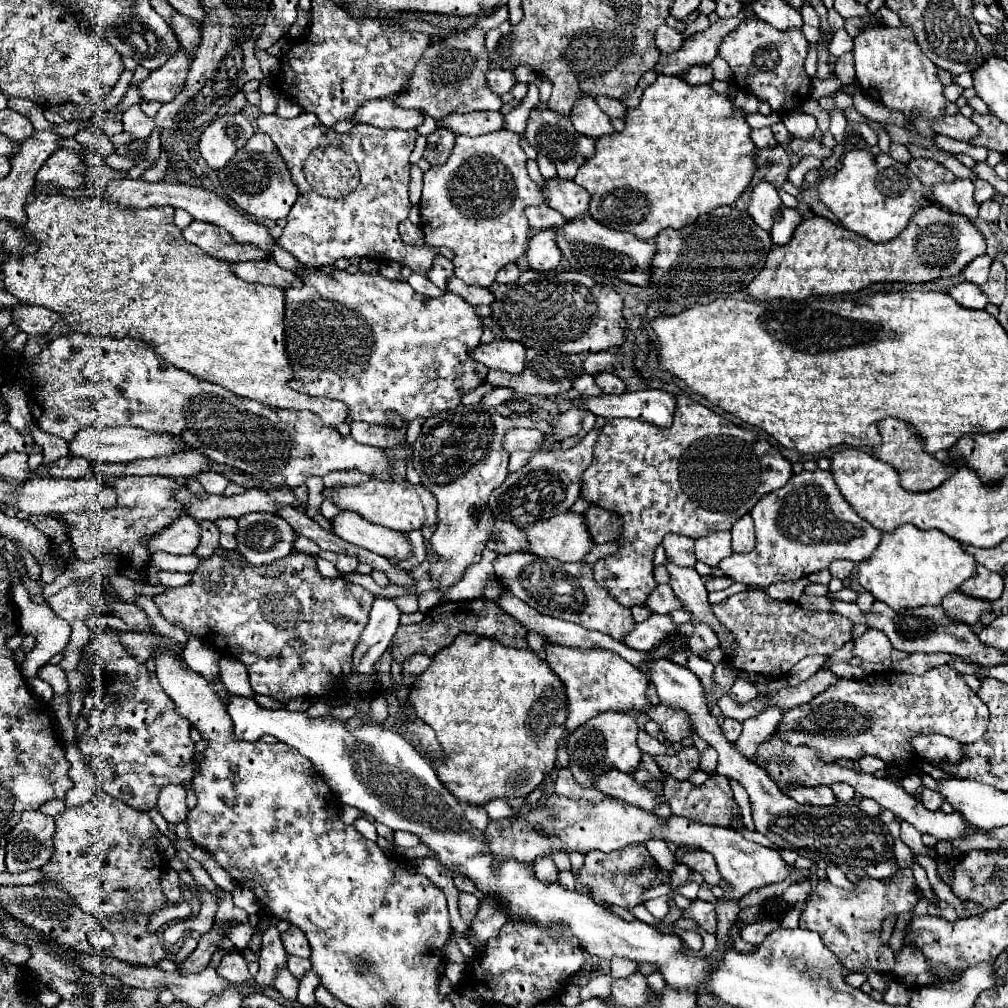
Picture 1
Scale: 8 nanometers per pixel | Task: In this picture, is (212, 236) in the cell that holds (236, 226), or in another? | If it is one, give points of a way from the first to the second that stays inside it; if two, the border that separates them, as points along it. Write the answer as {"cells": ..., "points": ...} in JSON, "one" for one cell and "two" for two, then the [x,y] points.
{"cells":"two","points":[[195,220],[224,228],[230,233],[231,238],[234,238],[238,243],[249,243],[251,246],[259,247],[259,250],[263,250],[265,254]]}

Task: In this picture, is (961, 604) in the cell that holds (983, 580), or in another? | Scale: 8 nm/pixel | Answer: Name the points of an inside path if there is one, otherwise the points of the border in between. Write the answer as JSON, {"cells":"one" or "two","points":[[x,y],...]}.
{"cells":"two","points":[[957,592],[969,596],[974,596],[976,599],[983,599],[991,602]]}

